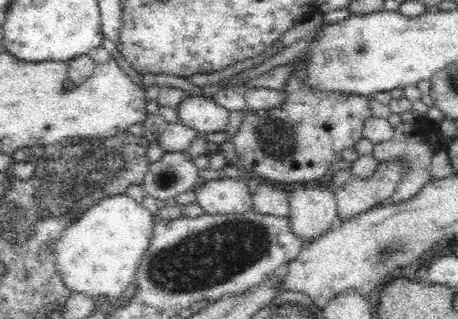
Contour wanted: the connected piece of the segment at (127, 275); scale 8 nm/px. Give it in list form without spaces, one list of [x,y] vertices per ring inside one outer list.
[[[125,193],[107,197],[88,208],[76,222],[64,229],[55,245],[55,267],[66,289],[80,292],[97,300],[100,296],[120,296],[132,283],[136,268],[152,240],[154,220],[152,212]]]

